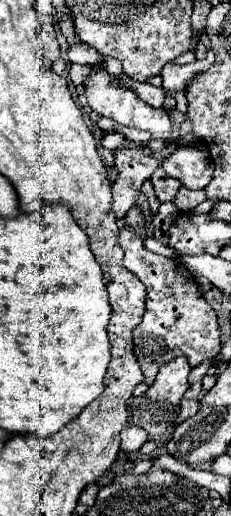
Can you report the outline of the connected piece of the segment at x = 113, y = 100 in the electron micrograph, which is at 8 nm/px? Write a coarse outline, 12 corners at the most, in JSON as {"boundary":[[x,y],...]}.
{"boundary":[[101,63],[85,81],[93,111],[125,127],[167,137],[165,109],[149,107],[107,75]]}

